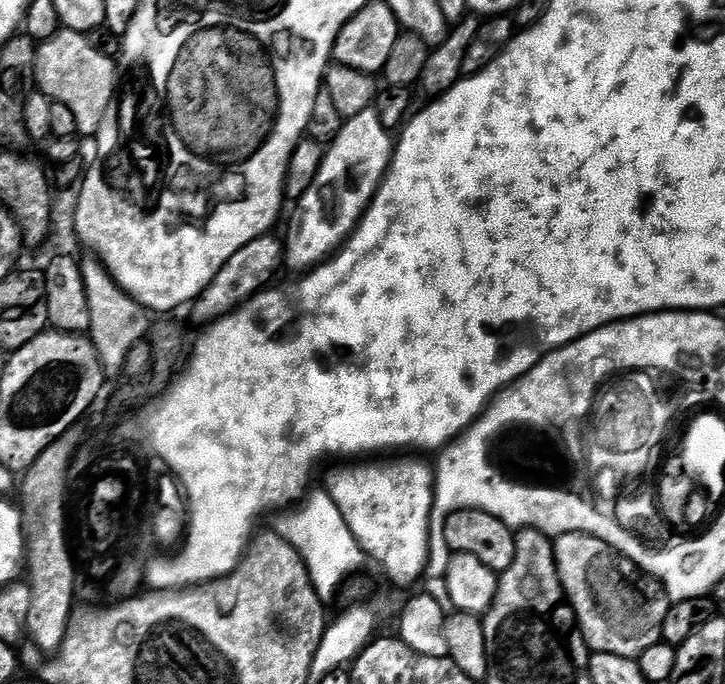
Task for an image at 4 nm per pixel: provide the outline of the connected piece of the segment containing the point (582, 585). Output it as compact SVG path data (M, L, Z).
M585 532L555 537L553 554L565 597L576 611L576 622L592 652L638 658L650 646L661 643L662 622L666 622L670 607L668 594L655 592L653 581L632 560Z

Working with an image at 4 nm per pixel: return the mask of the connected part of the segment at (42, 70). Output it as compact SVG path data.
M61 30L54 38L43 41L36 50L36 75L34 84L39 91L48 96L52 104L67 106L74 114L77 133L82 137L95 137L102 126L102 118L106 118L106 110L118 96L118 64L104 52L99 52L91 44L89 37L83 32Z

